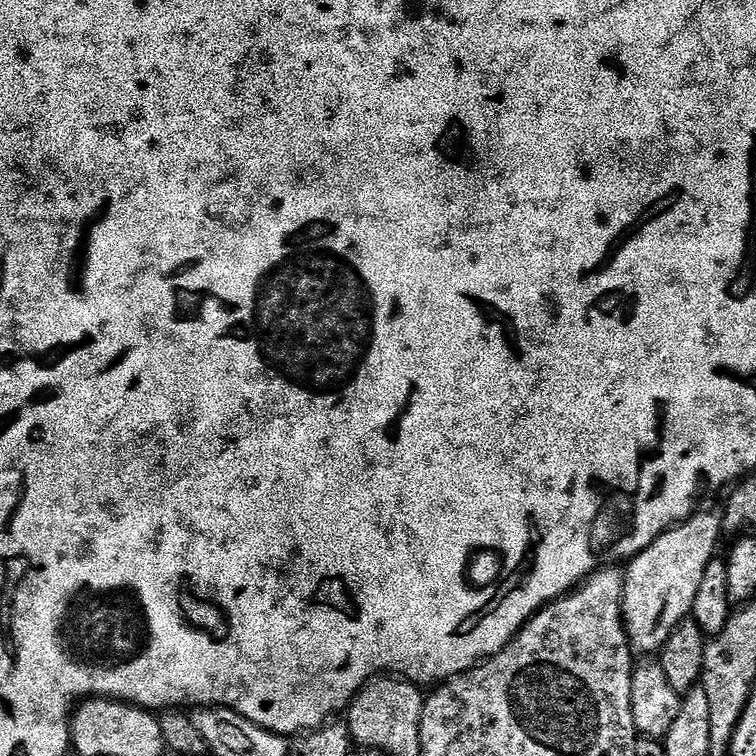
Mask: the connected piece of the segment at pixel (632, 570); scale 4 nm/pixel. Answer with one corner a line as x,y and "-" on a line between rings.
697,511
688,520
683,520
675,528
663,532
652,545
642,550
633,560
627,561
623,569
624,593
622,594
622,614
624,615
624,632
628,635
628,643
633,653
659,653
664,643
674,634
685,620
689,619
694,606
694,598
698,594
698,586
702,582
702,573
706,566
717,555
716,547
722,537
722,520
712,512

